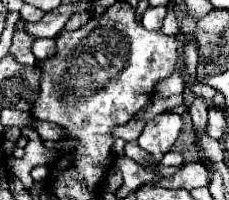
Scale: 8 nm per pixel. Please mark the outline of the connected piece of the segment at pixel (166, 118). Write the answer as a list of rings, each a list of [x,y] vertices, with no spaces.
[[[157,114],[153,120],[147,122],[145,130],[139,136],[139,146],[153,156],[153,166],[157,166],[163,158],[163,154],[169,152],[173,142],[179,136],[179,130],[183,126],[183,120],[179,114]]]

